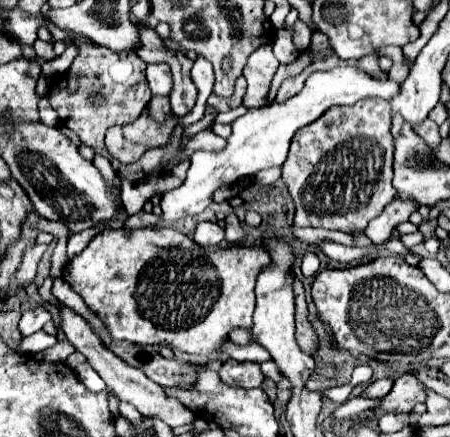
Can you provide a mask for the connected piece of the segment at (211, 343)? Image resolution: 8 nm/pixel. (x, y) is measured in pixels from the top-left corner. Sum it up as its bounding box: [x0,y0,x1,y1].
[63,226,271,358]

